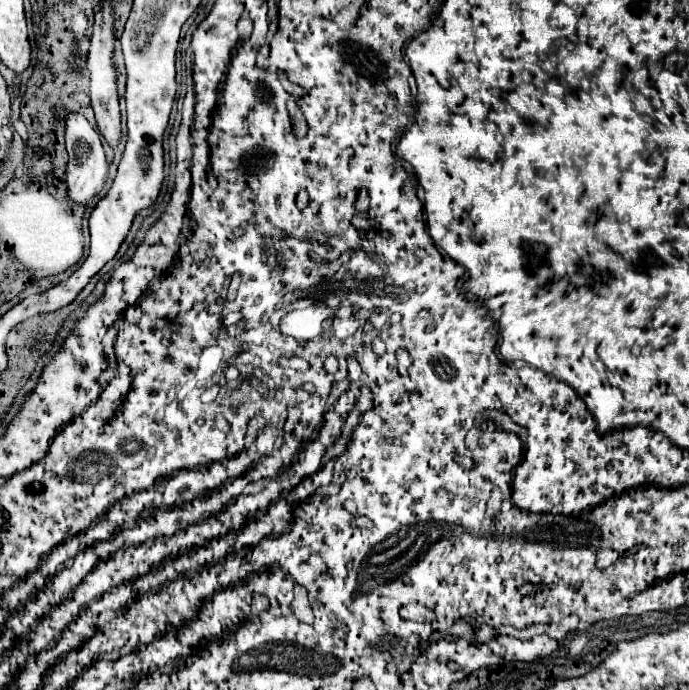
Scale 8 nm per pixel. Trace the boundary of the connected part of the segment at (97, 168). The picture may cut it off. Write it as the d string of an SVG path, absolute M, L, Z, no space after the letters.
M71 111L65 117L65 149L67 149L67 155L69 155L67 171L63 175L63 181L65 181L65 187L67 187L67 197L75 205L87 205L103 189L103 185L107 181L109 165L107 165L107 159L105 159L105 151L103 151L103 145L101 145L99 131L77 111Z

